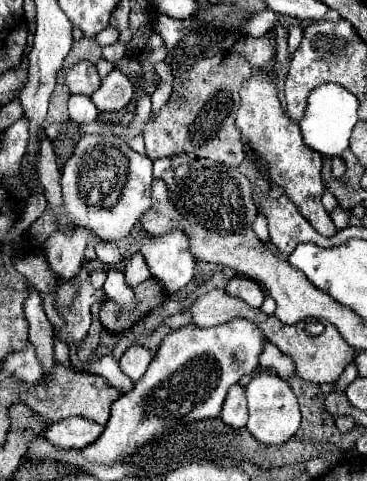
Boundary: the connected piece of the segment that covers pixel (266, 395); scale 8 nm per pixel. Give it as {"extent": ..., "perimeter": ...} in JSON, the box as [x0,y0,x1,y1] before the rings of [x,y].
{"extent":[246,373,300,445],"perimeter":[[[258,373],[246,387],[246,397],[248,397],[248,411],[250,411],[246,429],[252,433],[256,441],[264,445],[282,445],[290,437],[294,437],[294,433],[300,427],[300,409],[298,409],[296,395],[292,393],[290,385],[284,379],[270,373]]]}

